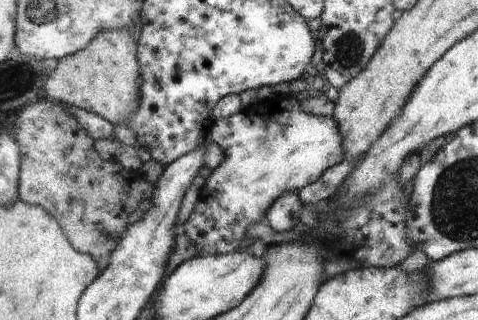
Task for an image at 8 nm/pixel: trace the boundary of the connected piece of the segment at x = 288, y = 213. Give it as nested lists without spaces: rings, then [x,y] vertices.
[[[297,192],[285,193],[280,200],[274,201],[268,221],[273,231],[290,231],[300,222],[302,203]]]

